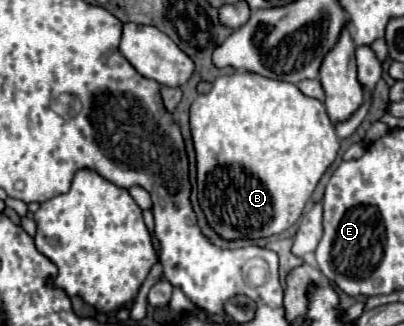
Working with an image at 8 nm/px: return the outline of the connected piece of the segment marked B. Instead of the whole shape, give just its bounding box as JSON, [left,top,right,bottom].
[190,71,340,239]

